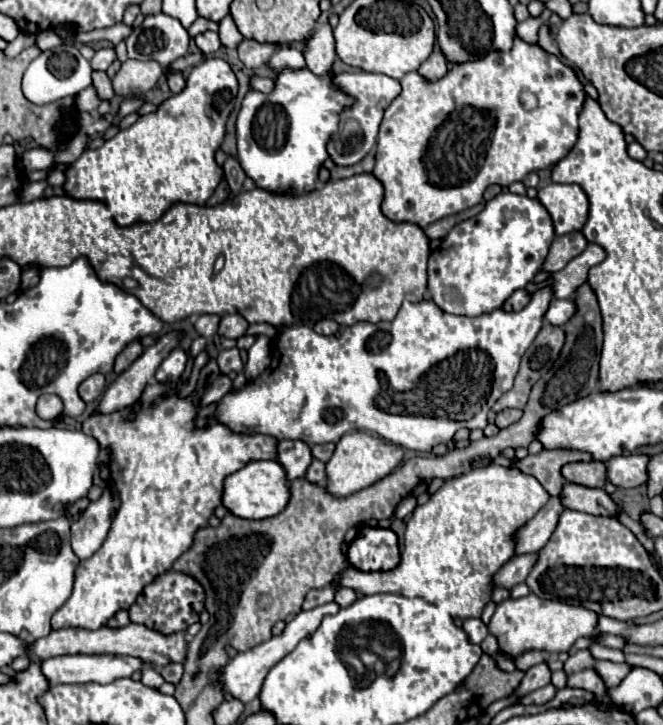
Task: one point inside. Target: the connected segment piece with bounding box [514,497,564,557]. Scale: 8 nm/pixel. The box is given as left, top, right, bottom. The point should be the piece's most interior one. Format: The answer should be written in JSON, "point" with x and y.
{"point":[529,539]}

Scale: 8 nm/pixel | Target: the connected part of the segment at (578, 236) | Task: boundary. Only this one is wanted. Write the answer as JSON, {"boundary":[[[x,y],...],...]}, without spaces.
{"boundary":[[[572,231],[572,233],[556,237],[550,247],[550,253],[548,253],[548,259],[542,267],[542,271],[556,273],[556,271],[564,269],[570,259],[578,257],[586,249],[586,245],[588,245],[588,241],[580,231]]]}

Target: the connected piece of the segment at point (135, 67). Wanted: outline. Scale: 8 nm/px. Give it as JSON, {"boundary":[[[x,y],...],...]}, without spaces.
{"boundary":[[[128,59],[122,63],[120,71],[112,79],[116,95],[136,97],[150,91],[162,75],[162,65],[154,61],[136,61]]]}

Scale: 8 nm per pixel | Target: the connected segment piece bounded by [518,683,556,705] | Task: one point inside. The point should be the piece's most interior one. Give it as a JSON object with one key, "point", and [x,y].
{"point":[543,695]}

